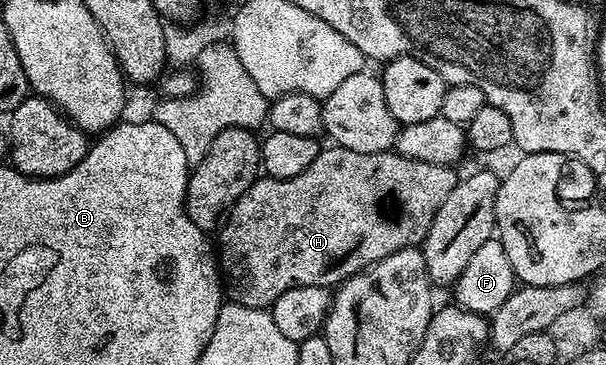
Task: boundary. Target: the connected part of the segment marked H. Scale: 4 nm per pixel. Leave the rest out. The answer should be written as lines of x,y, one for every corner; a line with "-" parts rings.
332,144
331,149
327,147
320,148
317,159
301,171
301,175
293,175
293,179
277,179
266,175
260,176
241,195
235,200
234,205
229,210
229,216
225,224
218,230
219,245
217,241
217,264
221,274
221,280
229,294
230,300
241,307
250,309
267,309
275,304
275,301
285,291
300,285
301,287
338,287
347,281
353,275
357,275
361,270
375,265
381,259
393,255
402,249
413,249
422,246
424,239
427,238
427,232
431,226
431,220
435,218
435,213
449,199
449,191
461,180
460,174
449,165
438,165
437,163
421,163
417,159
405,159
400,153
388,151
385,153
362,153
361,151
349,151
345,147

